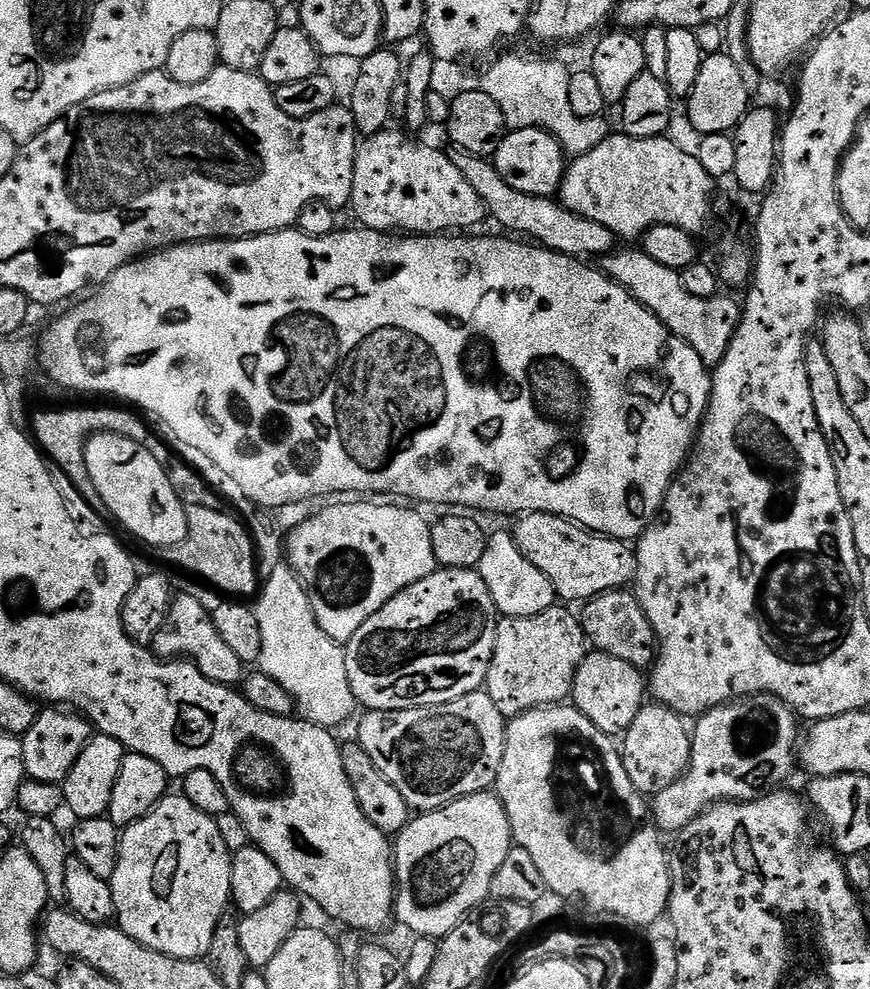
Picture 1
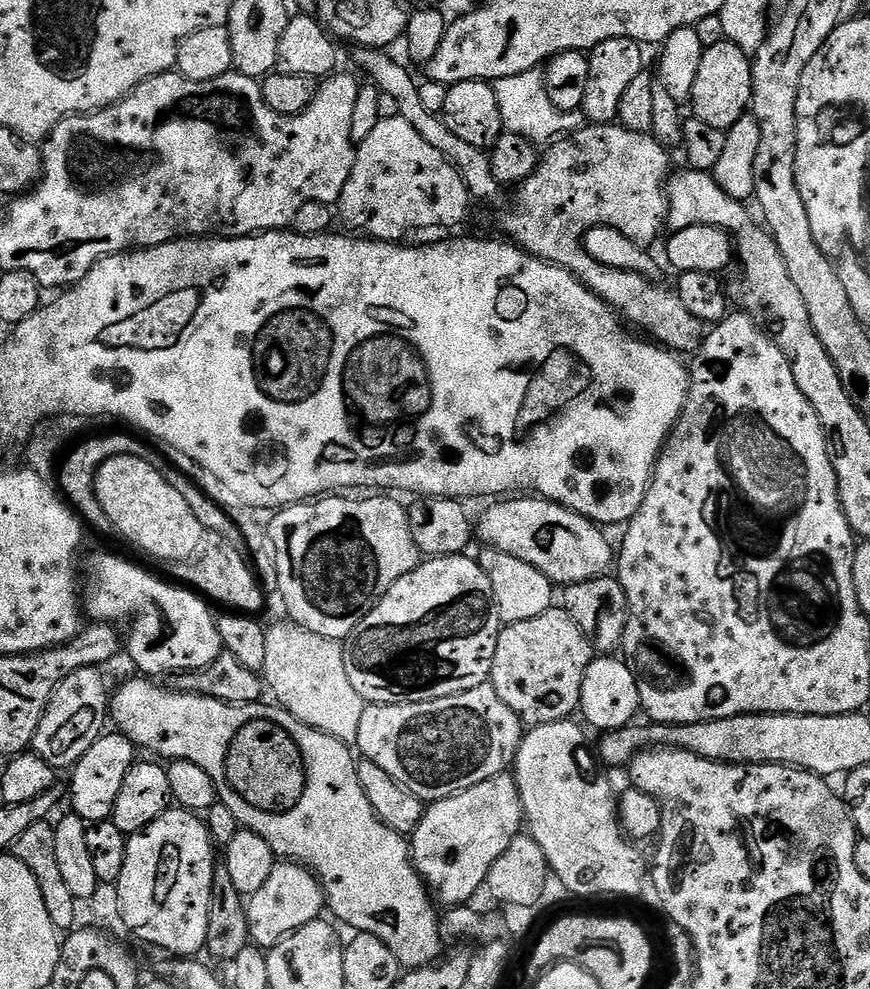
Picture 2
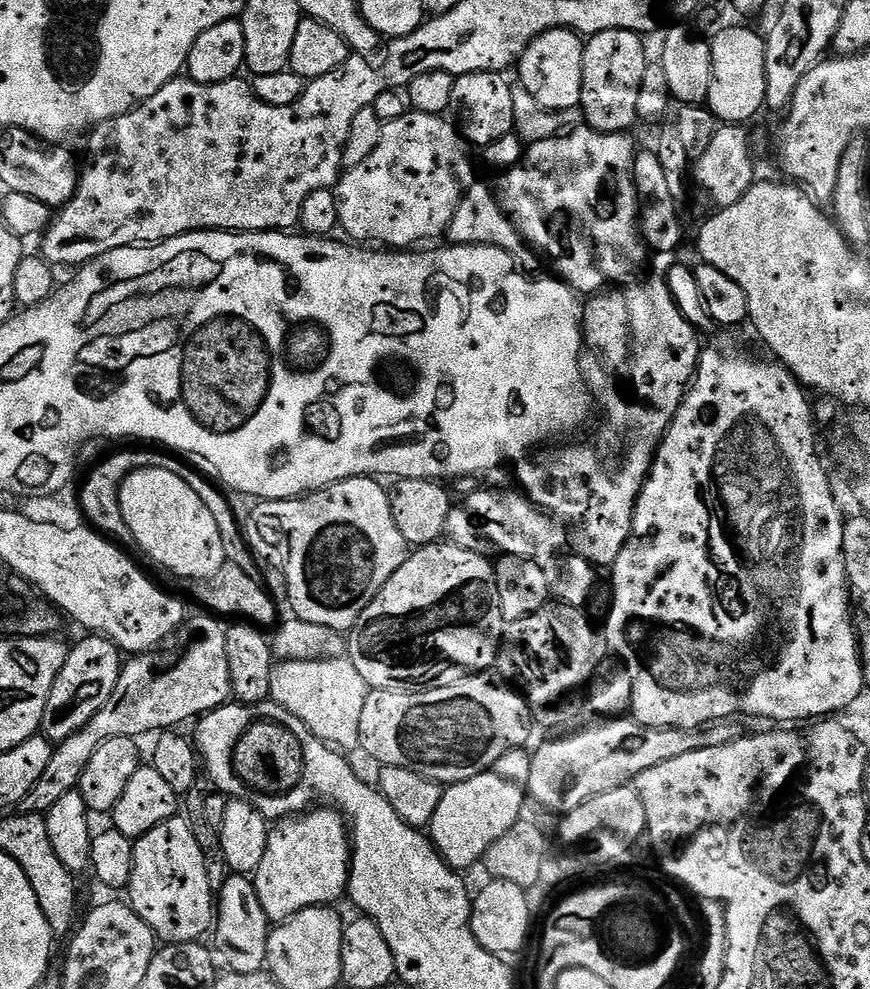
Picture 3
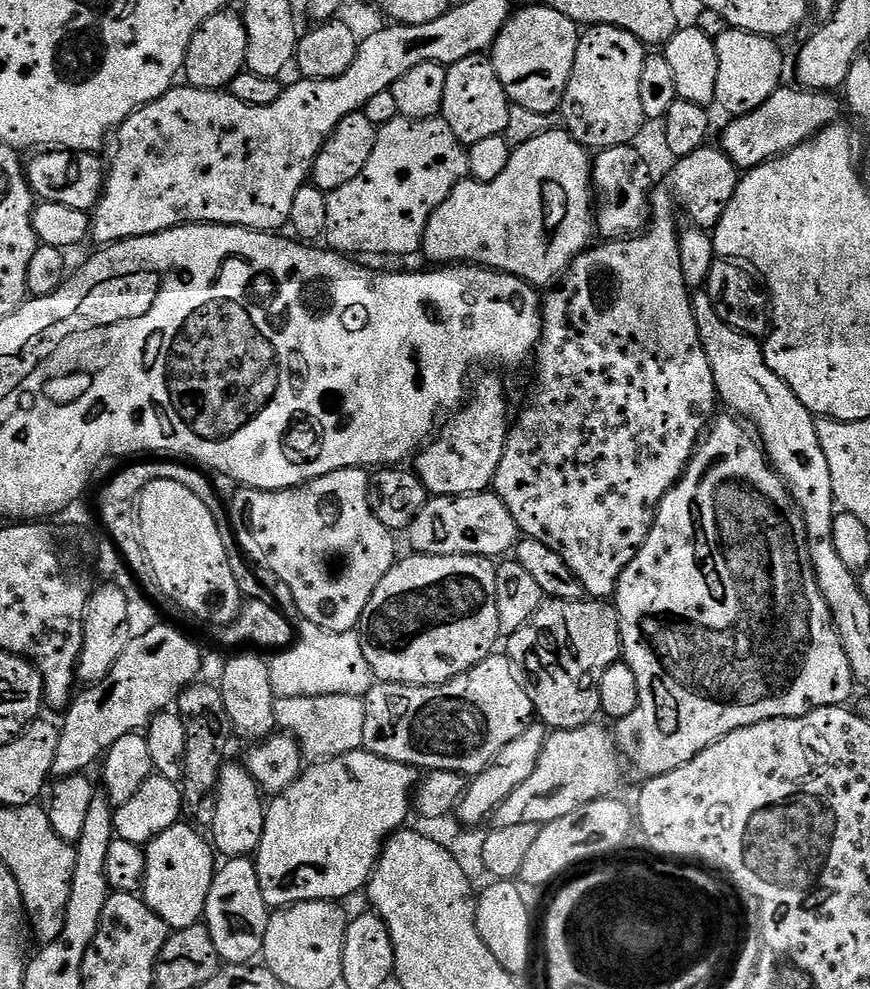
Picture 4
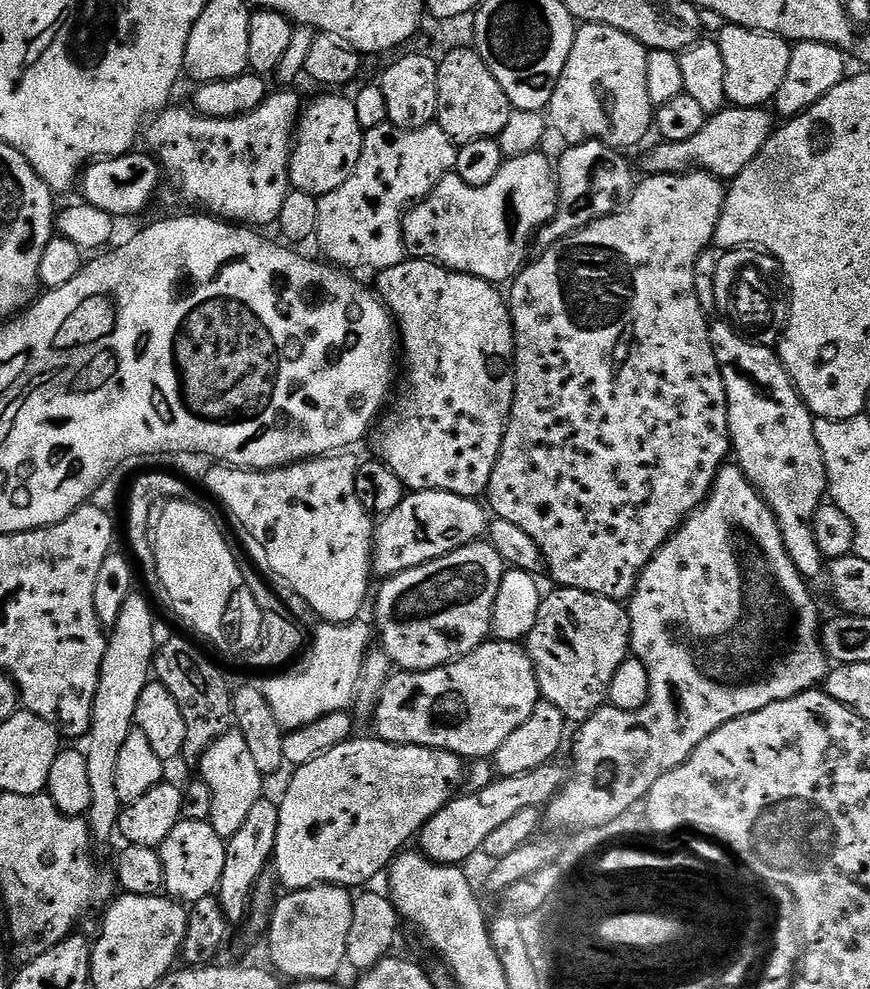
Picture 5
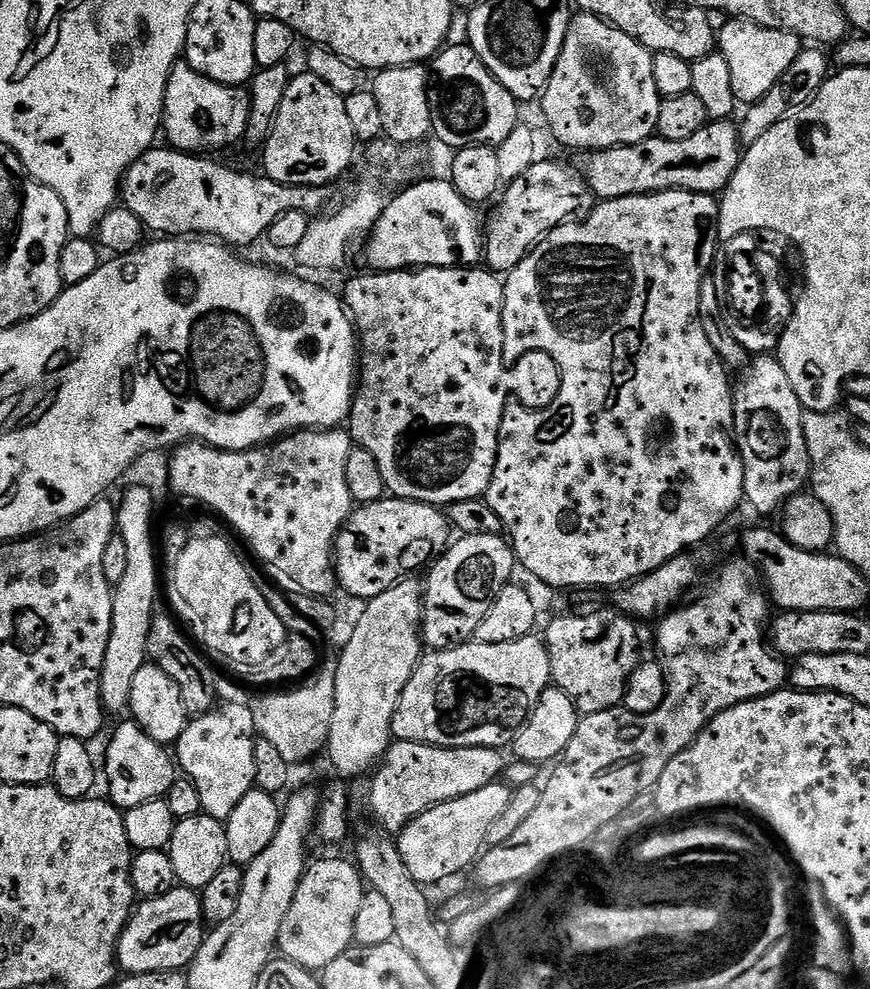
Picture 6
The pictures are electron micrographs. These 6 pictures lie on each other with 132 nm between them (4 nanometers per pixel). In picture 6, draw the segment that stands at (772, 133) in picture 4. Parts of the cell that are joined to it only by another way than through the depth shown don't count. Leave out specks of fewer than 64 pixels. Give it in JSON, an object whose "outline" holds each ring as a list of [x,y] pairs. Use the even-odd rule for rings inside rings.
{"outline":[[[714,120],[698,130],[698,134],[682,138],[682,142],[653,138],[630,146],[593,151],[582,167],[582,175],[593,196],[601,201],[643,196],[646,192],[671,192],[673,188],[720,194],[740,164],[741,155],[737,125],[728,120]]]}

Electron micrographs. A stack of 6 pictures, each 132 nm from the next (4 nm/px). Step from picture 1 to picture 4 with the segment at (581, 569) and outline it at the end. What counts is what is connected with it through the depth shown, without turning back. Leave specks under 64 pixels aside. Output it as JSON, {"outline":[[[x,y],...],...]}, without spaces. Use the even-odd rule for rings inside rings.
{"outline":[[[491,491],[479,492],[473,496],[432,496],[418,510],[414,522],[406,530],[408,544],[413,553],[422,556],[483,556],[500,558],[515,549],[518,529],[510,510]]]}

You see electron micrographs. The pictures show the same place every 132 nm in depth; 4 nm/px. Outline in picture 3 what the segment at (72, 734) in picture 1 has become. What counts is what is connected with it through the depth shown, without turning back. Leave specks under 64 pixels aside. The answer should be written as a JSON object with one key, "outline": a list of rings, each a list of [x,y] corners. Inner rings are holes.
{"outline":[[[95,634],[85,637],[85,640],[80,640],[76,646],[74,644],[71,647],[68,658],[50,690],[42,732],[53,742],[70,738],[70,734],[82,730],[82,726],[86,726],[86,722],[90,722],[90,718],[94,718],[94,714],[102,710],[102,706],[106,706],[120,680],[122,653],[115,642]]]}

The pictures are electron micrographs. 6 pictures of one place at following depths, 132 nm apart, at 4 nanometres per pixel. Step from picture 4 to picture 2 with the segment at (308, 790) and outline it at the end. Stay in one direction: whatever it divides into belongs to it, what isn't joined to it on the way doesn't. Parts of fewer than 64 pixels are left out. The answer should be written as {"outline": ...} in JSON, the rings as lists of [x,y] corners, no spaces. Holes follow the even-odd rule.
{"outline":[[[277,862],[270,870],[270,878],[266,878],[253,896],[247,897],[246,907],[249,941],[255,947],[267,950],[302,926],[321,919],[323,912],[320,911],[326,908],[324,888],[311,868],[303,864]]]}

